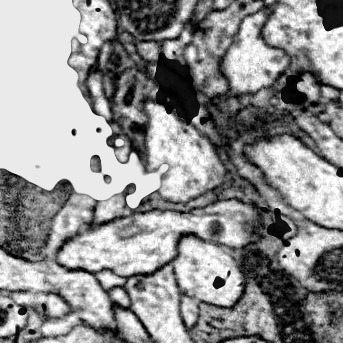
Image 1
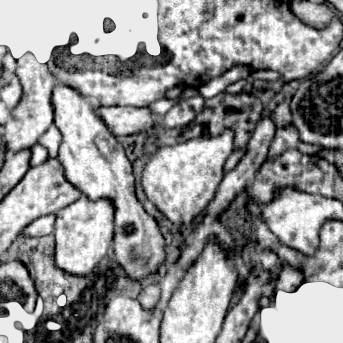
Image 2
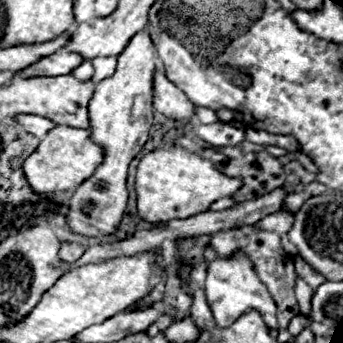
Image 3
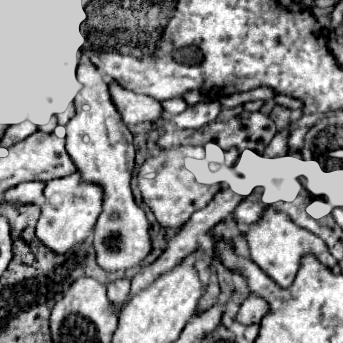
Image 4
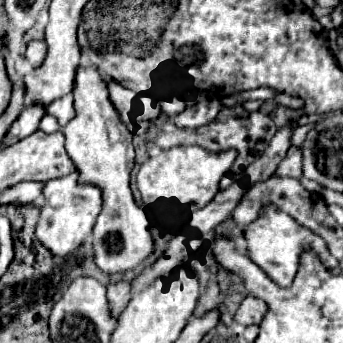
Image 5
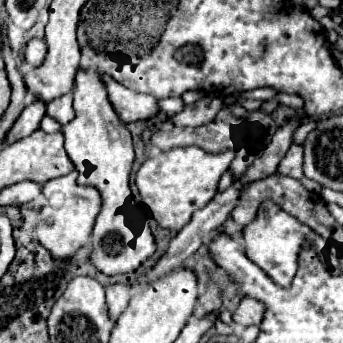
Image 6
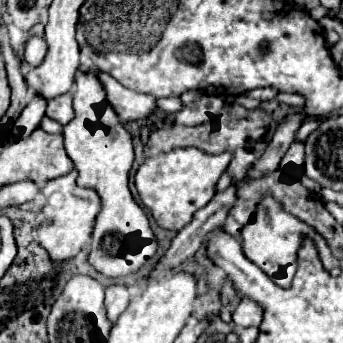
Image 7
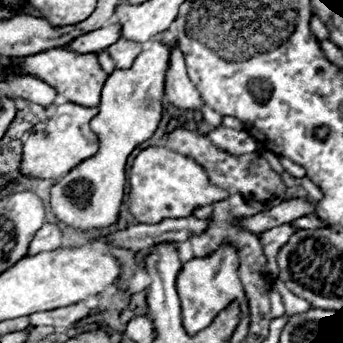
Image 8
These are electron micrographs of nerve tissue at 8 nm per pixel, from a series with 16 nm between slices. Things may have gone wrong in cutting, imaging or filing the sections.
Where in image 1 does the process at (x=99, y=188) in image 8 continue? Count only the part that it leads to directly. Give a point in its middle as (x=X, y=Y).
(x=135, y=245)

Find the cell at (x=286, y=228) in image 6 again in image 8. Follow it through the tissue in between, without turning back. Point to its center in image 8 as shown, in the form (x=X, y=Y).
(x=207, y=287)

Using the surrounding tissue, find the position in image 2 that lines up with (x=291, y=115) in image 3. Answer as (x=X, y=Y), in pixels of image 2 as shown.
(x=222, y=50)

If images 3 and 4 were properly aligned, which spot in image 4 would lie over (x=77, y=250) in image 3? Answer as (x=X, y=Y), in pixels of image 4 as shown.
(x=123, y=285)

